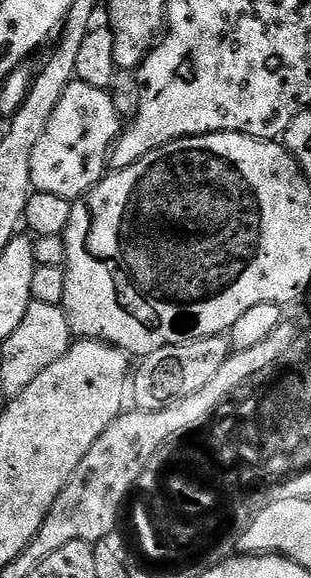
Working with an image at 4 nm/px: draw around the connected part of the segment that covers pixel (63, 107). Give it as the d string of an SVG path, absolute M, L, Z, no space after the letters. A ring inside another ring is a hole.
M71 81L69 87L65 87L65 95L61 95L61 100L57 102L53 116L49 118L49 127L45 127L37 147L33 147L33 164L29 167L32 190L45 195L61 195L72 203L78 201L93 186L99 184L108 172L109 154L120 132L121 118L117 107L113 107L110 92L106 89L89 87L89 83Z

